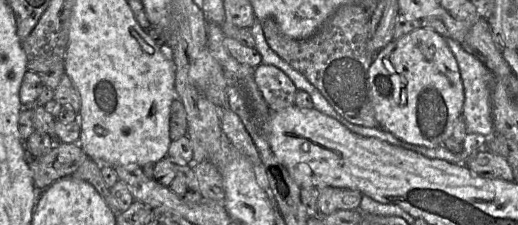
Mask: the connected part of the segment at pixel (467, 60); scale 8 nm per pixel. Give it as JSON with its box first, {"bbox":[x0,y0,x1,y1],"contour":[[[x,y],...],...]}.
{"bbox":[446,38,494,137],"contour":[[[446,38],[455,56],[464,89],[462,118],[466,133],[478,133],[486,137],[494,134],[491,109],[491,91],[494,75],[473,54],[467,52],[459,42]]]}

